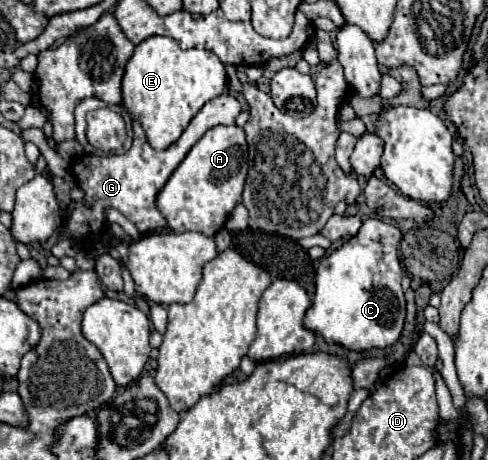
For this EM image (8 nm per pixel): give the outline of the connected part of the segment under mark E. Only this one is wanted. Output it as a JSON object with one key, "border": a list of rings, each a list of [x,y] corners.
{"border":[[[150,36],[140,42],[126,64],[122,78],[124,106],[138,120],[156,150],[174,144],[198,110],[212,98],[226,92],[226,66],[212,54],[212,50],[182,50],[166,36]]]}

